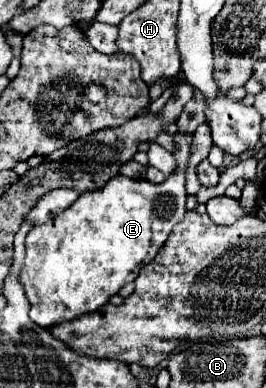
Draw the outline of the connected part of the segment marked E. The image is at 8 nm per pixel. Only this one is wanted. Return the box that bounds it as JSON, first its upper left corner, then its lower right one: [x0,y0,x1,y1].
[19,132,193,328]

